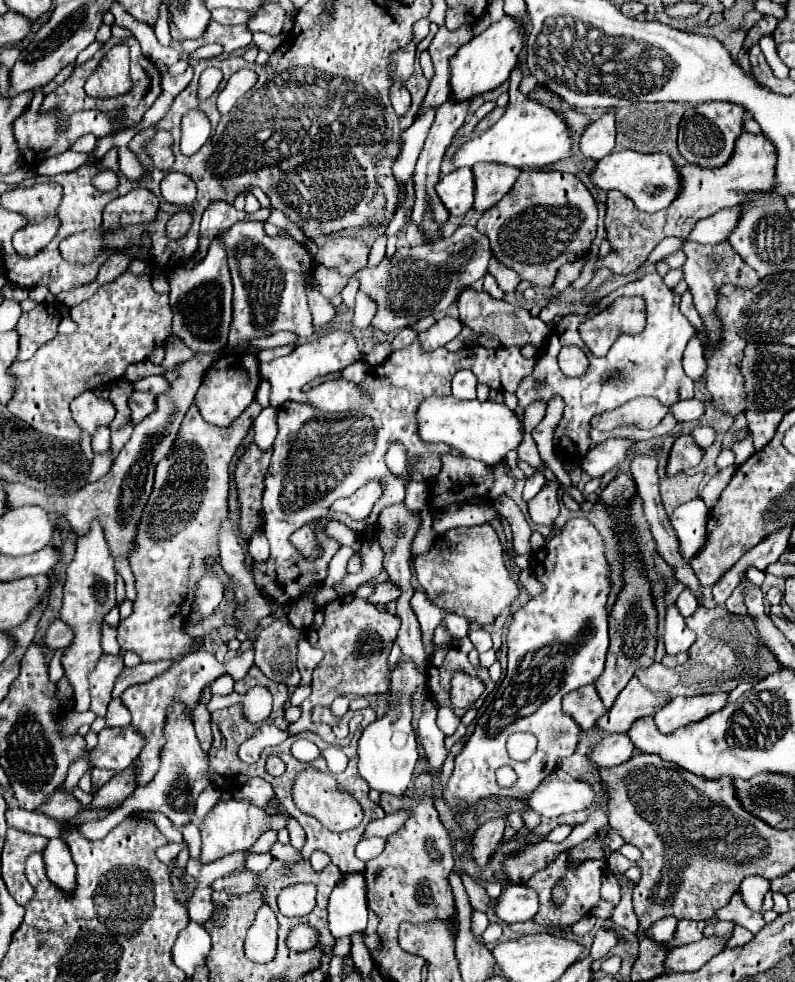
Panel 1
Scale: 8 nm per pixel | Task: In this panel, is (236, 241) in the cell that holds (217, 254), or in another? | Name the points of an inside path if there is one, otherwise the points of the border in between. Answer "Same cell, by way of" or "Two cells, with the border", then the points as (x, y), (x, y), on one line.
Two cells, with the border (229, 228), (229, 232), (223, 238), (228, 251), (228, 264), (234, 287), (232, 294), (232, 321), (229, 333)

